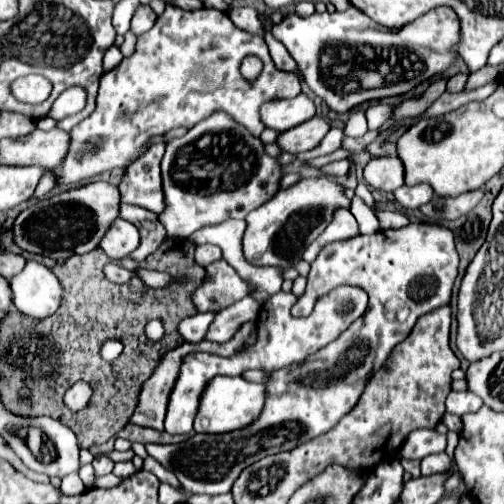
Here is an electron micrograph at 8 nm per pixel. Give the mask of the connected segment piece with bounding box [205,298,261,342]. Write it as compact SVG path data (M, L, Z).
M243 298L229 308L217 312L205 338L213 342L229 342L245 322L255 322L259 316L259 302L255 298Z

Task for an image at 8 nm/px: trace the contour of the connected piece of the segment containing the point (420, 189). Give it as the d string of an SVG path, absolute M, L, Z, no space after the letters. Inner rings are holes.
M417 184L417 186L401 186L395 190L395 198L399 204L405 208L419 208L427 204L433 198L433 190L427 184Z

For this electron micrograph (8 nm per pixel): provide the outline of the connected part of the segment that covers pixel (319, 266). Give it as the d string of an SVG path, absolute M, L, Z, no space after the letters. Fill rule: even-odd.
M409 224L405 228L399 230L379 230L371 236L355 236L343 242L333 242L327 244L321 254L317 256L317 260L311 264L311 272L307 276L307 290L305 294L297 300L297 304L291 308L291 314L295 317L306 317L313 311L313 304L317 302L319 296L327 294L327 290L333 290L333 286L361 286L367 294L369 294L369 308L367 312L353 322L335 342L327 344L325 348L321 348L319 352L315 352L313 356L309 356L303 364L299 366L287 366L283 370L271 372L269 374L269 382L267 382L267 400L265 400L265 408L261 412L261 416L247 428L243 430L235 430L231 434L195 434L193 438L189 438L187 442L181 444L147 444L147 452L149 456L153 456L155 460L159 460L167 470L171 470L181 486L189 492L189 494L225 494L231 490L233 482L237 480L237 476L241 474L243 468L251 466L253 462L271 456L271 454L279 454L279 452L287 452L297 448L299 444L305 444L313 438L317 438L319 434L325 434L327 430L331 430L359 400L359 396L363 394L367 382L371 380L371 376L375 374L377 366L377 348L379 348L379 338L381 334L389 328L389 330L399 330L399 332L411 332L411 328L415 326L415 322L419 320L419 316L449 304L451 300L451 292L453 292L453 284L457 278L457 268L459 268L459 256L455 250L455 242L453 242L453 234L449 228L437 226L437 224Z

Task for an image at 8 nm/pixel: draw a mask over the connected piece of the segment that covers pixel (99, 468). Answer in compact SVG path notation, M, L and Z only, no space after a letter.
M103 456L103 458L95 458L93 460L93 468L95 468L95 476L105 476L113 470L113 460Z

